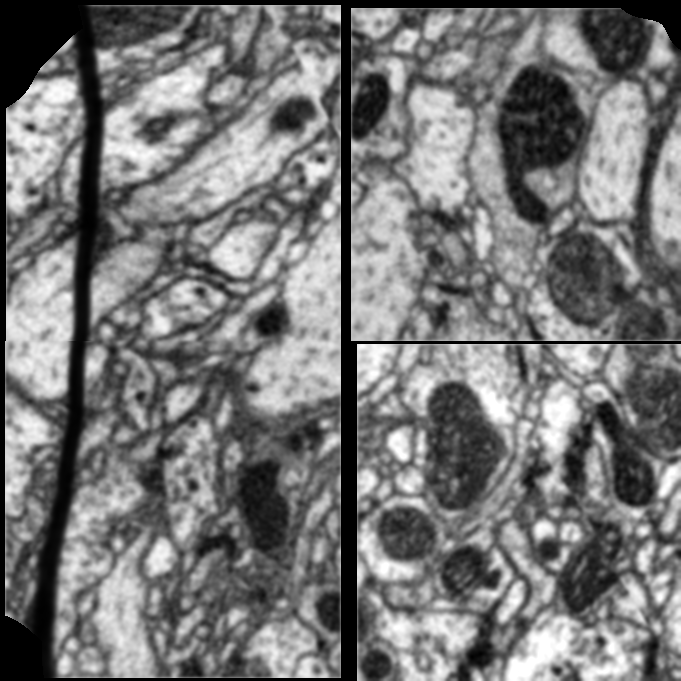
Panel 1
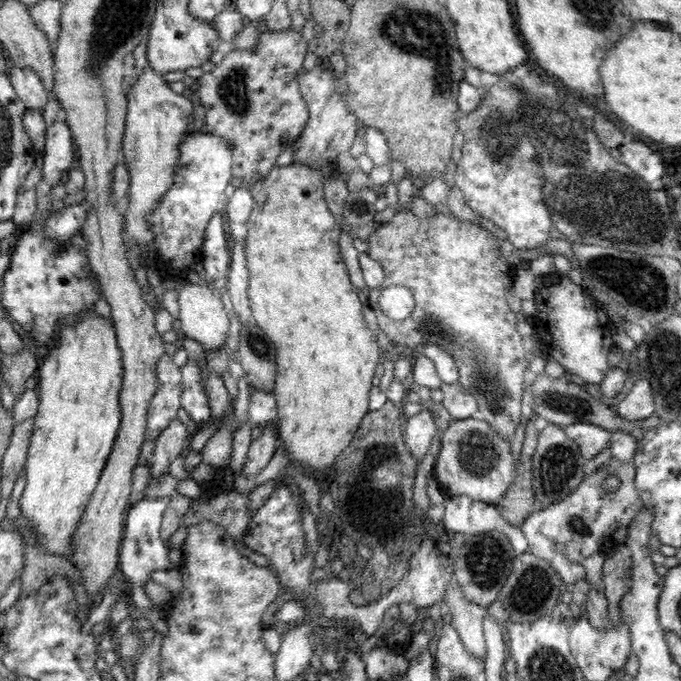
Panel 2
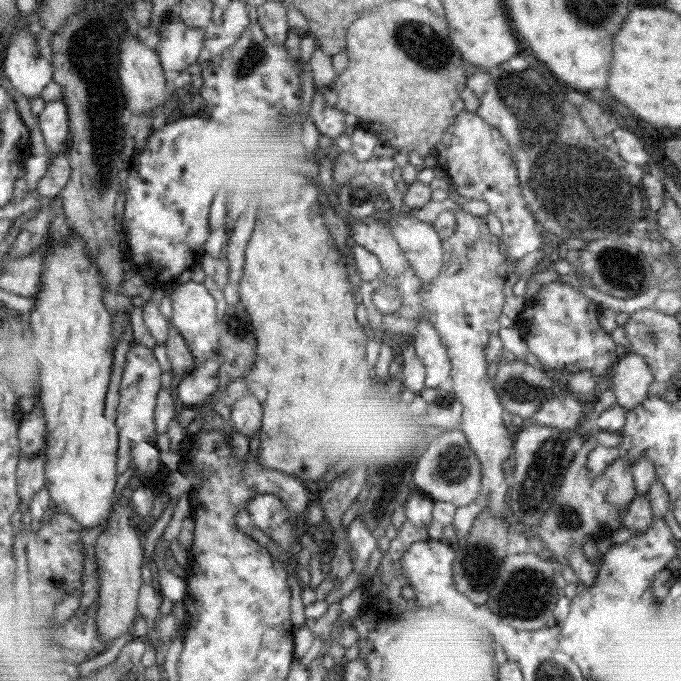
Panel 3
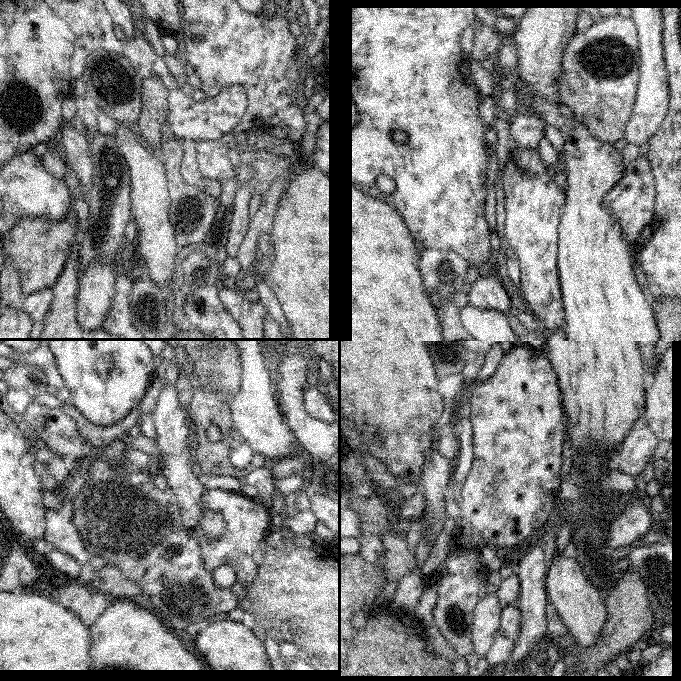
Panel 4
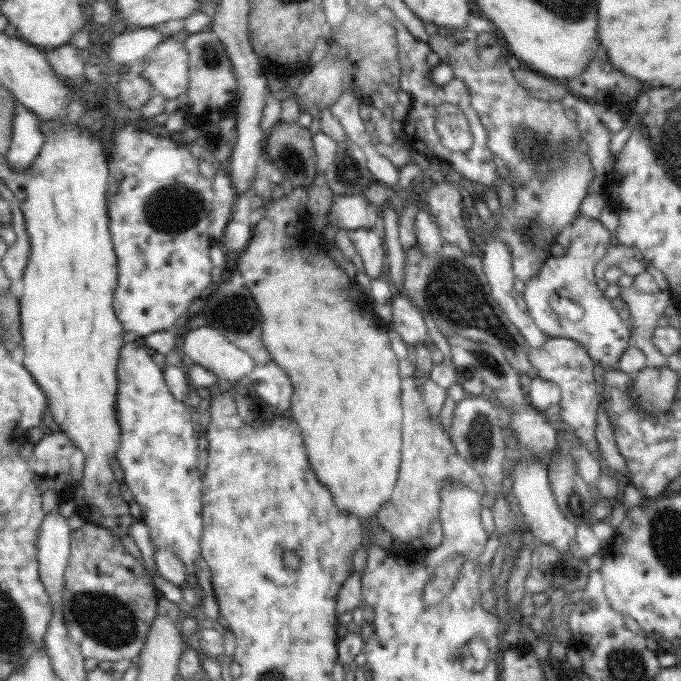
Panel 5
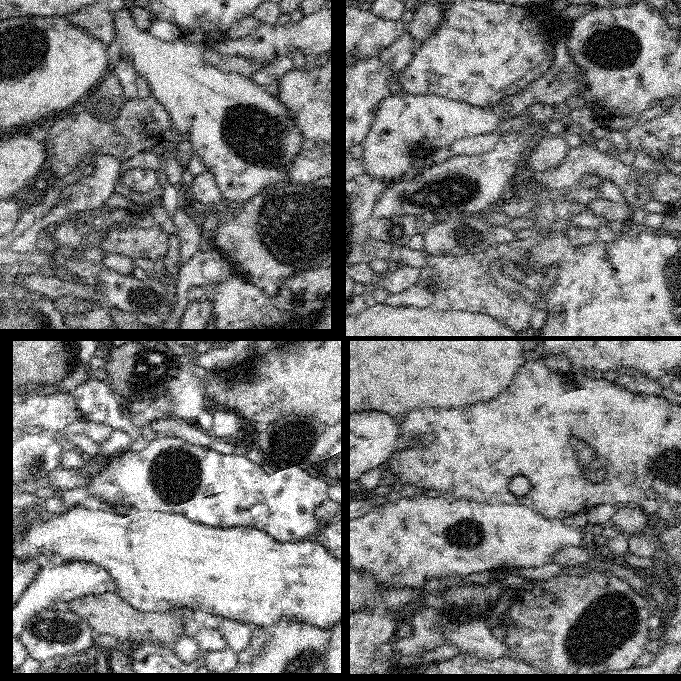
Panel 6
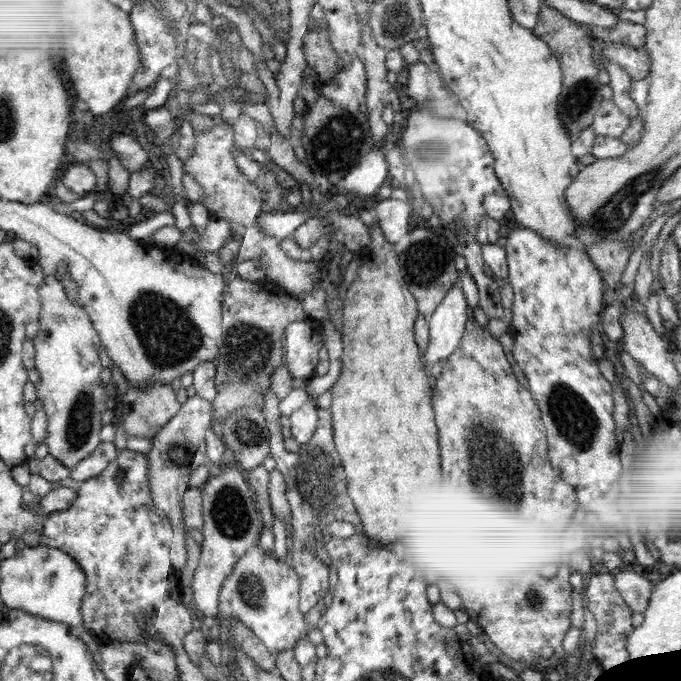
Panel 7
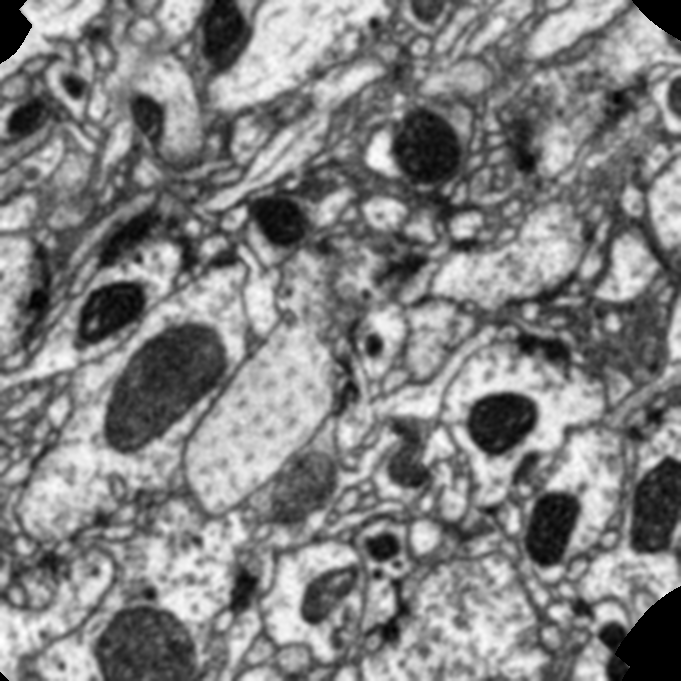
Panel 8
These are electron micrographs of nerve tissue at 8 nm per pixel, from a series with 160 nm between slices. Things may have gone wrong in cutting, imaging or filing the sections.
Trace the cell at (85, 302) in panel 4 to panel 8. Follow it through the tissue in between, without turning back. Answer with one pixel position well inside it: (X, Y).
(452, 499)

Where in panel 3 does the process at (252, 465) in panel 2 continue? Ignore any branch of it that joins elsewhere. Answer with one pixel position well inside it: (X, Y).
(246, 415)

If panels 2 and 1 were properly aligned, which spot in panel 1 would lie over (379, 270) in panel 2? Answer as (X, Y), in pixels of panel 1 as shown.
(436, 329)

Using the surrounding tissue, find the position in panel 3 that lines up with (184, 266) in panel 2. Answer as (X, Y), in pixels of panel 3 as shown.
(177, 257)

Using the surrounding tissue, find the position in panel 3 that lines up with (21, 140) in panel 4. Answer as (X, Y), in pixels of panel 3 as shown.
(620, 552)

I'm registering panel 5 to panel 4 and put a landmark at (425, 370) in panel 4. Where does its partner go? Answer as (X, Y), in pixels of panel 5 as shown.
(261, 301)

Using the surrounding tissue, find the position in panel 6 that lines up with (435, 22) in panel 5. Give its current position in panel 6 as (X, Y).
(39, 171)

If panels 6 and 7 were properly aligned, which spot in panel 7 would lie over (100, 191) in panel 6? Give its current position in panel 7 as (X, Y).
(163, 156)

